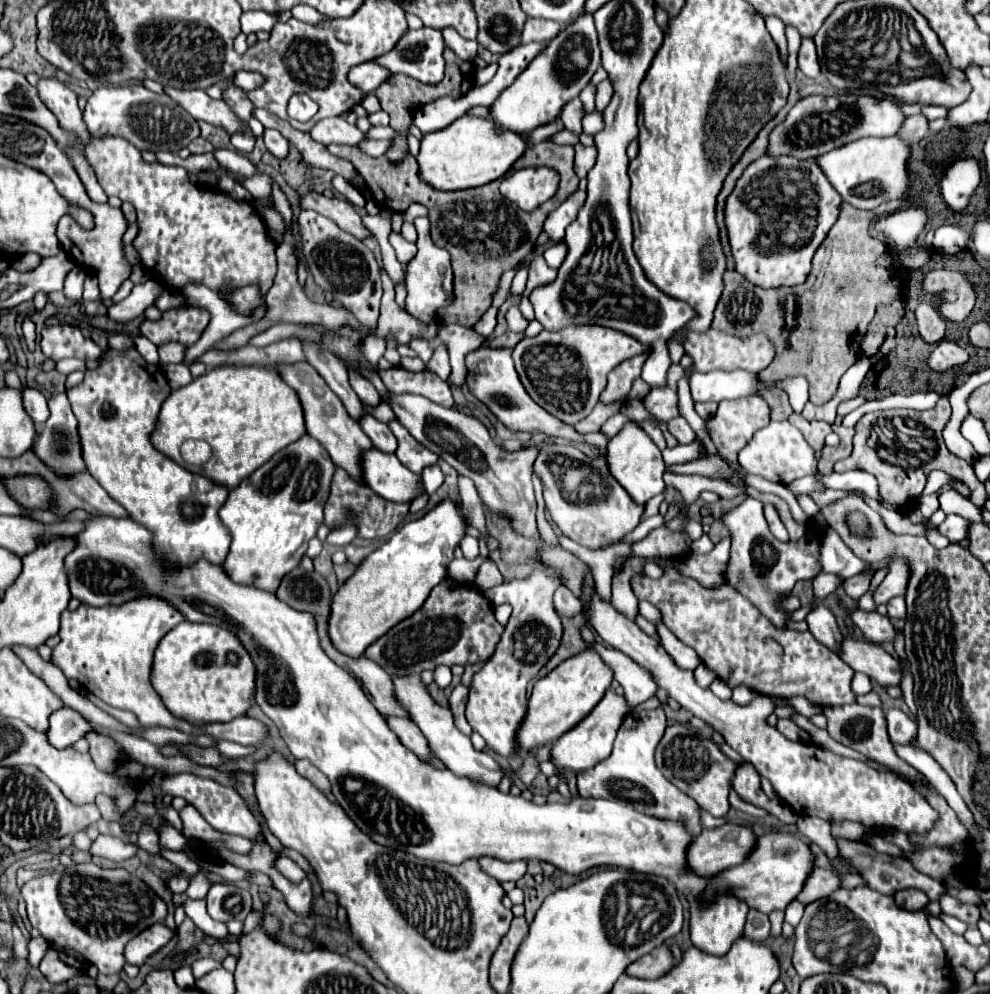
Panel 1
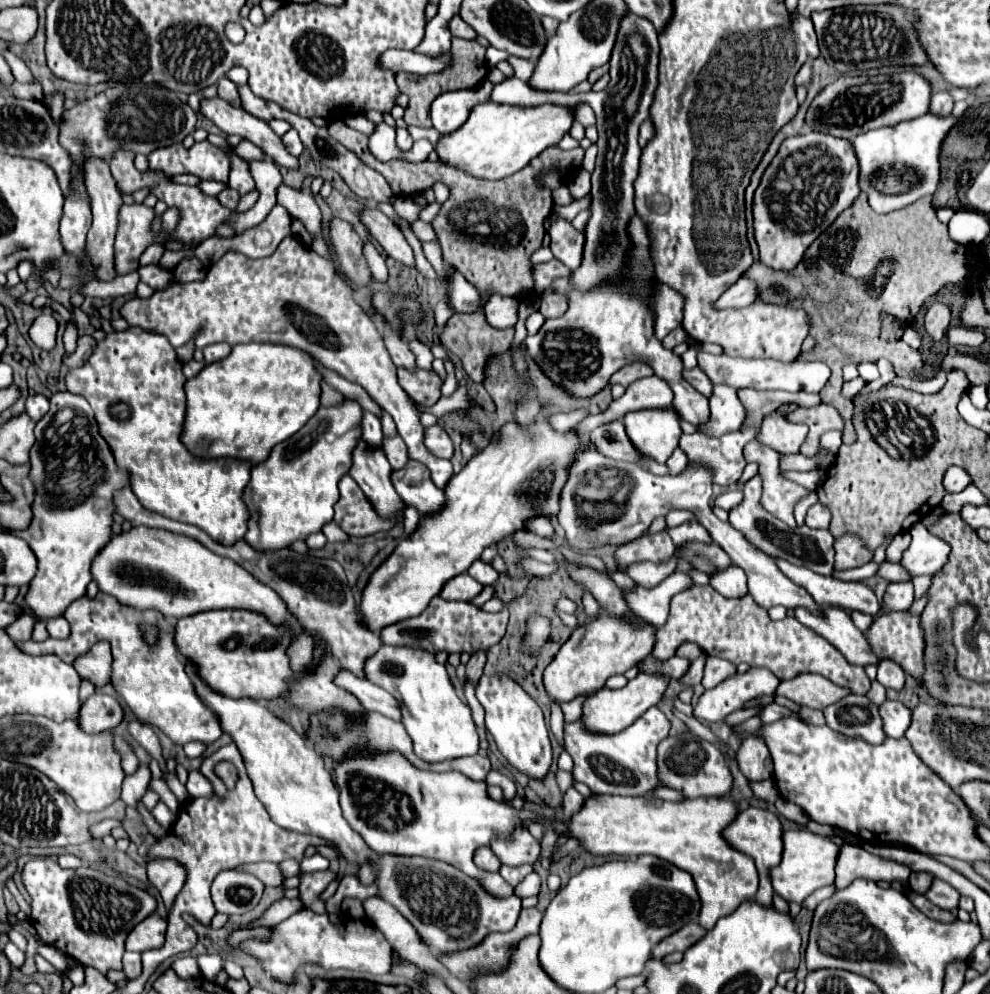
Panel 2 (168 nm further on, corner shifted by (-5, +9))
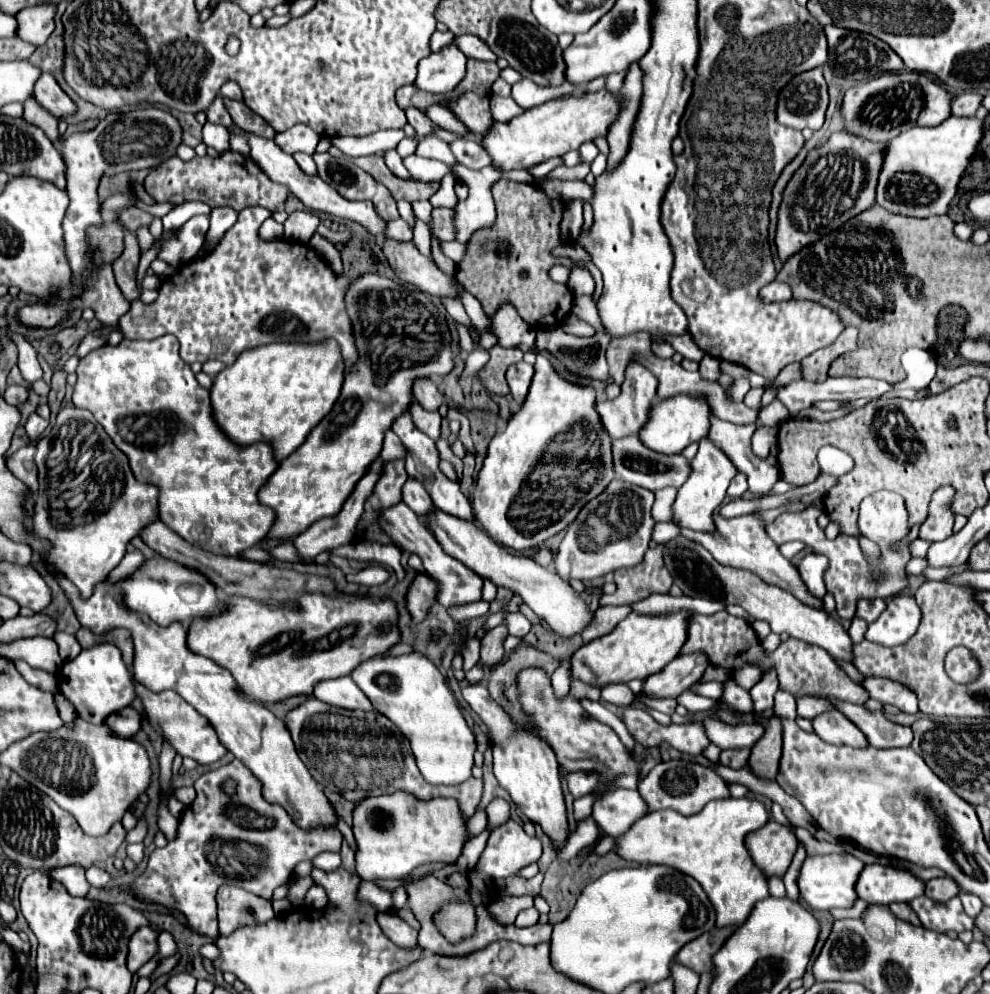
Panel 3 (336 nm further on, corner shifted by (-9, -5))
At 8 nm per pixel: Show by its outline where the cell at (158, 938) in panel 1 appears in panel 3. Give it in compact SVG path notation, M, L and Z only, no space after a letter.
M139 927L129 939L127 969L135 973L157 953L157 931L153 927Z

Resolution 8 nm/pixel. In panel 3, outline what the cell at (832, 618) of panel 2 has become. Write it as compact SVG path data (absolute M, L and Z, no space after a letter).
M677 535L675 539L663 543L663 561L673 577L673 583L683 591L683 595L741 605L751 615L751 619L767 621L771 631L777 635L787 633L805 643L819 645L835 659L843 659L843 661L853 659L851 637L847 635L847 631L841 627L837 619L827 615L823 609L815 609L815 607L801 603L789 591L765 583L761 577L753 575L751 571L741 571L741 569L725 567L717 563L713 555L709 555L709 551L705 551L705 547L701 547L699 543L693 543L685 539L683 535Z

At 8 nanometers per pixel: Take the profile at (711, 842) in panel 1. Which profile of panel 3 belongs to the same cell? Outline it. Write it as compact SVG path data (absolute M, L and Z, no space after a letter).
M769 821L763 829L751 833L747 837L747 847L761 871L771 877L783 877L791 859L797 851L797 835L789 825L781 825L777 821Z

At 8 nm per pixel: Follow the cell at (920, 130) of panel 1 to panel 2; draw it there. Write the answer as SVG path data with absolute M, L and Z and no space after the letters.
M943 91L931 97L931 105L929 105L929 113L939 113L939 115L949 115L953 109L953 99Z

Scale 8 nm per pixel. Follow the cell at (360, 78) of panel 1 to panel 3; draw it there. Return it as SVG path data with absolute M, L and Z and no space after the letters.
M453 41L439 53L431 53L425 59L421 59L415 85L429 93L447 95L465 77L465 63L467 57L461 55L461 49Z

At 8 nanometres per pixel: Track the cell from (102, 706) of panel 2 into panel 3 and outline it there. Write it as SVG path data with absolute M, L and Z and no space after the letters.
M123 707L121 711L115 711L105 721L117 735L121 737L133 737L141 729L141 713L133 707Z

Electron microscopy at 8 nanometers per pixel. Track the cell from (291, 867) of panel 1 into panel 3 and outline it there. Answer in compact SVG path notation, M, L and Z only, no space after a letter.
M319 853L313 859L313 865L323 869L323 871L333 871L341 865L341 857L339 857L339 853Z

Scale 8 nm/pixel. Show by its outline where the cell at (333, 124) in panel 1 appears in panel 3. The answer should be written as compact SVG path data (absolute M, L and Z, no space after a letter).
M409 155L407 159L403 159L403 163L417 181L433 183L433 181L441 181L447 173L451 173L451 169L445 163L427 159L427 157L419 157L419 155Z

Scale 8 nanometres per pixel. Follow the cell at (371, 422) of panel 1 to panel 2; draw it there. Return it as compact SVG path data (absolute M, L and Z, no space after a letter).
M393 435L393 437L383 437L383 451L391 463L393 469L401 469L405 467L409 455L407 455L407 449L405 449L405 443L401 441L401 435Z

